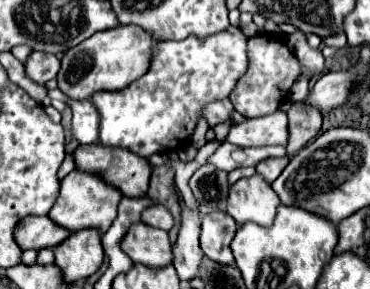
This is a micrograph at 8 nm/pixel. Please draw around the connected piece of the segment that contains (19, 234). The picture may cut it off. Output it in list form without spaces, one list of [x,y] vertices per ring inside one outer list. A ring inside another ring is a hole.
[[[30,215],[24,217],[16,227],[16,243],[22,249],[44,249],[44,247],[56,247],[64,239],[70,237],[70,231],[54,223],[48,215]]]

